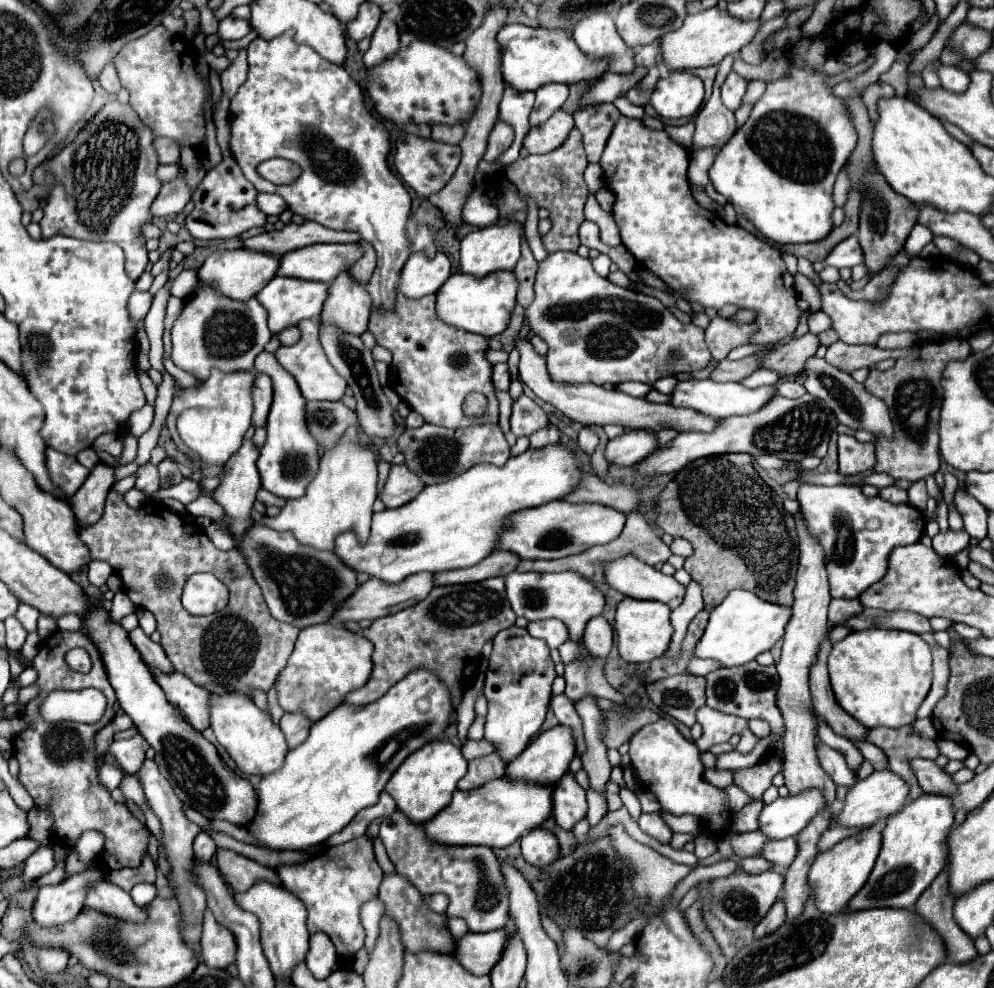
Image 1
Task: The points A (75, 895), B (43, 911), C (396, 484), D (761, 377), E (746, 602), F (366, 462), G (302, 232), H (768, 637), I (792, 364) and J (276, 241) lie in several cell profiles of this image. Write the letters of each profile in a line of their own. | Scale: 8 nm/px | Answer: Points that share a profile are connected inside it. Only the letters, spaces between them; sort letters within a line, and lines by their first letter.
A B
C
D
E H
F
G J
I

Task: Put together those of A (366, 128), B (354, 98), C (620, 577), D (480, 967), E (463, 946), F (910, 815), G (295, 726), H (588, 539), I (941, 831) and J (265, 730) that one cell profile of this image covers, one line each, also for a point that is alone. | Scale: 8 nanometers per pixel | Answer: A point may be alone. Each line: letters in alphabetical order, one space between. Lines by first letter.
A B
C
D E
F I
G
H
J

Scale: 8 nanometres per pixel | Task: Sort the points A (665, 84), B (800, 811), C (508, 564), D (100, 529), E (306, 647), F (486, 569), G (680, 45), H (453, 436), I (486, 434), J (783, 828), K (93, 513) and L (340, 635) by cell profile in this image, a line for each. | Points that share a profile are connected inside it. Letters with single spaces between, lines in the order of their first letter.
A
B J
C F
D
E L
G
H I
K

